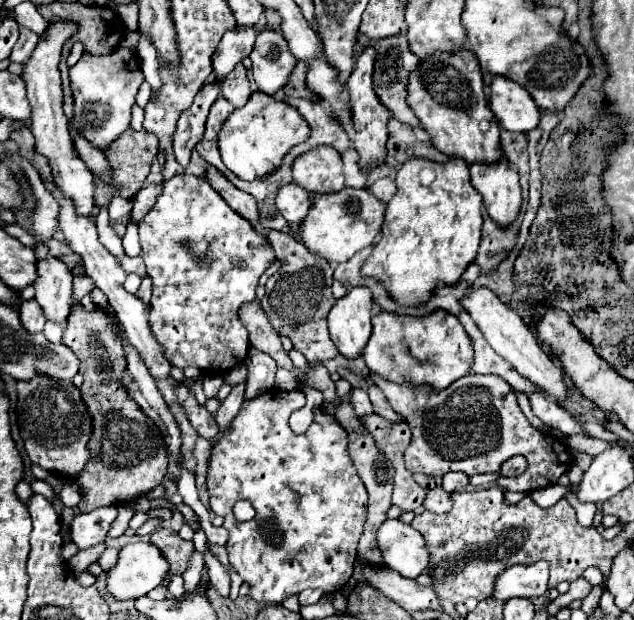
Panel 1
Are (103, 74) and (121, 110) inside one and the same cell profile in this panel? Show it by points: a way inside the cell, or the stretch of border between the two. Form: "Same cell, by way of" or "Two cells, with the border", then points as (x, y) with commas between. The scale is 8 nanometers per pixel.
Same cell, by way of (115, 92)

